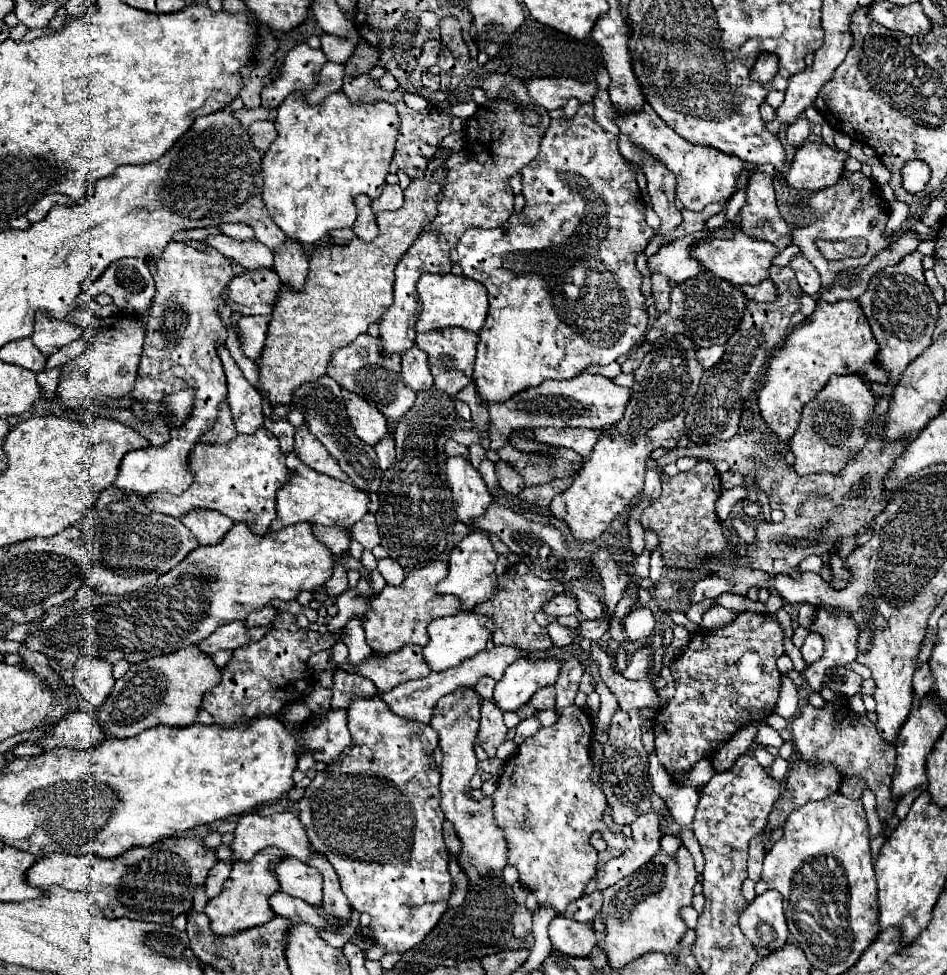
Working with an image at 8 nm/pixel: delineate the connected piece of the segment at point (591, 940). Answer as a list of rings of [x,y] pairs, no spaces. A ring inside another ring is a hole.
[[[555,916],[551,920],[549,938],[553,948],[567,956],[589,956],[597,944],[589,924],[577,924],[565,916]]]

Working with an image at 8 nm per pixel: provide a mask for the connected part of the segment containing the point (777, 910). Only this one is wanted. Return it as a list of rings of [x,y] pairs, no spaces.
[[[767,890],[745,908],[745,912],[739,916],[739,926],[749,942],[771,951],[787,942],[789,930],[781,904],[781,892]]]

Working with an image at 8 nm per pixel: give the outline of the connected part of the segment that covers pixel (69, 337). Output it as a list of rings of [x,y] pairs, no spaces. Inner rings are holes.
[[[37,314],[35,332],[31,334],[31,340],[45,356],[51,356],[63,346],[77,340],[81,332],[83,332],[81,326],[69,324],[67,320],[53,320],[53,316],[49,314]]]

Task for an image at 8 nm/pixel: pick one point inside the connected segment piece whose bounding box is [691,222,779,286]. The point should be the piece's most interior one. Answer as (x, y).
(741, 260)

